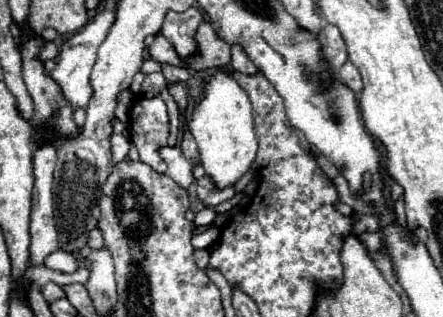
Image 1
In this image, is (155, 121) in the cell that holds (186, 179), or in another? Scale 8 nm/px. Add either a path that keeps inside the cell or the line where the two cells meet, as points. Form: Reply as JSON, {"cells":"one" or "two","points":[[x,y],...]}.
{"cells":"two","points":[[166,173],[167,165],[165,165],[164,159],[162,158],[162,156],[160,156],[160,150],[167,145]]}

